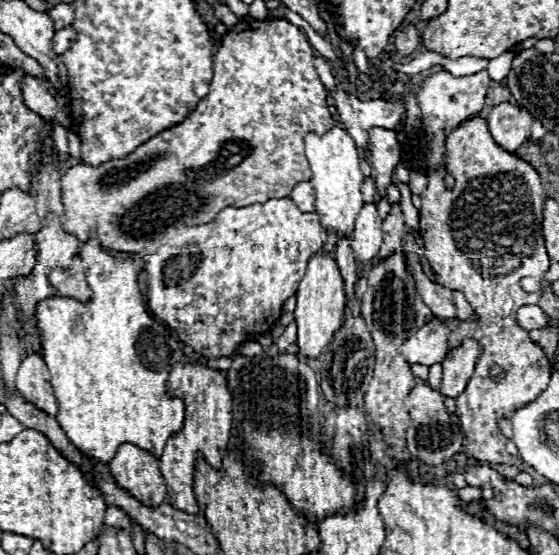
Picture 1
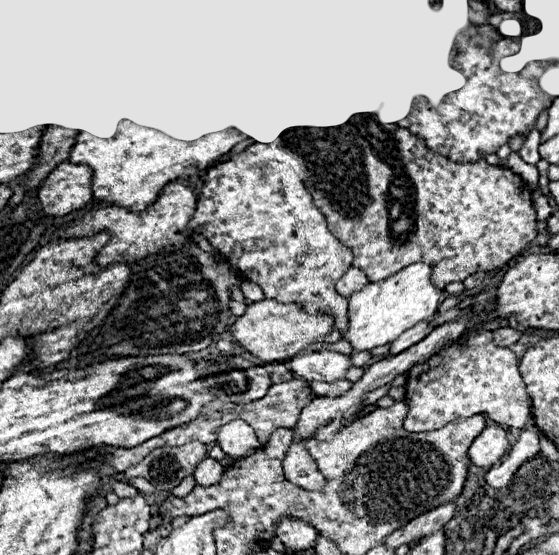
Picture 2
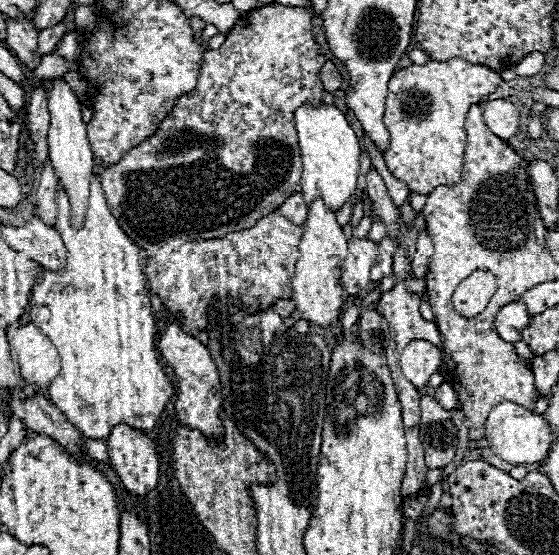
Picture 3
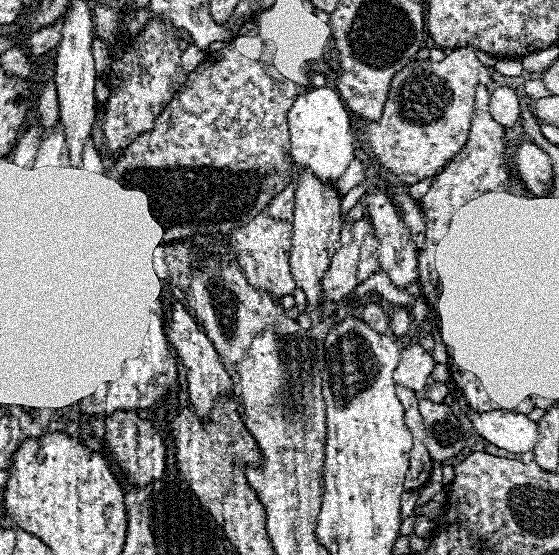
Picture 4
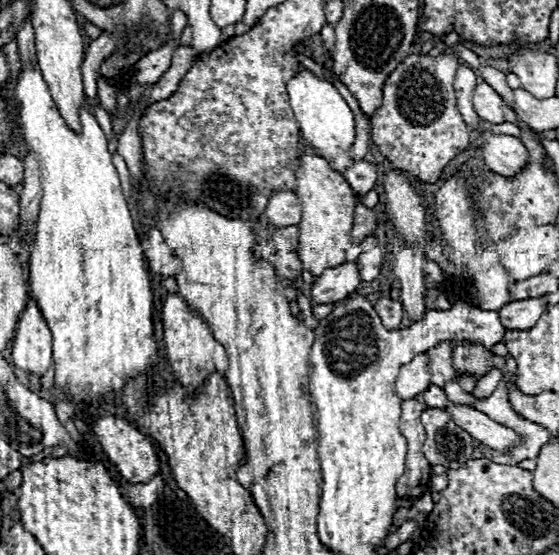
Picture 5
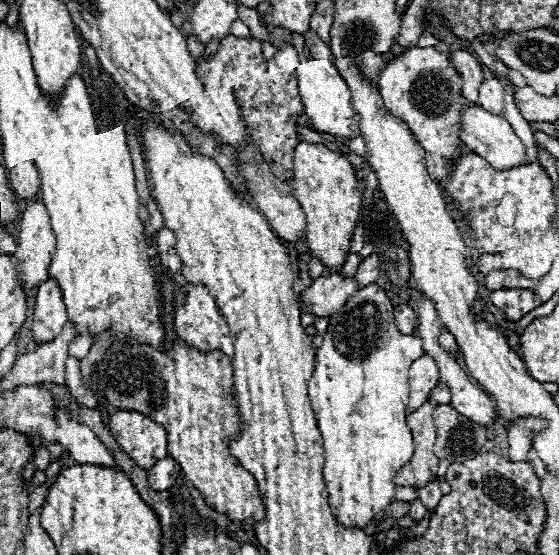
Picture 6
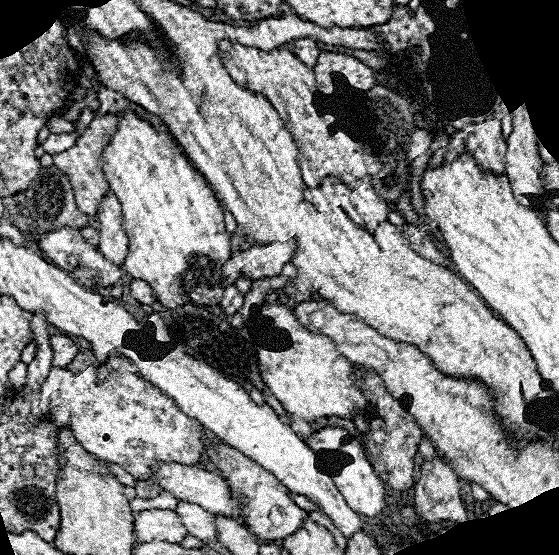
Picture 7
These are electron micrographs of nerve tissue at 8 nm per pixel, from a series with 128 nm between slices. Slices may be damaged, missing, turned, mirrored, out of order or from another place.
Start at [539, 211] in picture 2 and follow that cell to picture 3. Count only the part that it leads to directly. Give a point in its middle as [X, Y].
[289, 0]

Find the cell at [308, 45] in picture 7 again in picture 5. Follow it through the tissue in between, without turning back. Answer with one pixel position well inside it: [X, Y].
[141, 496]

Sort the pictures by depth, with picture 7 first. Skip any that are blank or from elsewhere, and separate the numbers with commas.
7, 6, 5, 4, 3, 2, 1

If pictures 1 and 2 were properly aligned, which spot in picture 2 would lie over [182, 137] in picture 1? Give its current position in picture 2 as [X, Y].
[394, 150]

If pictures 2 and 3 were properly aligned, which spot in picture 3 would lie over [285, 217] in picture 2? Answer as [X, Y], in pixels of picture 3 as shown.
[224, 261]

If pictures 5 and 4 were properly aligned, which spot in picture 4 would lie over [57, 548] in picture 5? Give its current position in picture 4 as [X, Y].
[56, 547]

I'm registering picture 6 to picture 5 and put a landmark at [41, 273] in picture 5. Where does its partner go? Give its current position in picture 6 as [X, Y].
[52, 269]

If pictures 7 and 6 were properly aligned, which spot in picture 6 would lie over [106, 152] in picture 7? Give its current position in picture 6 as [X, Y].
[388, 463]

